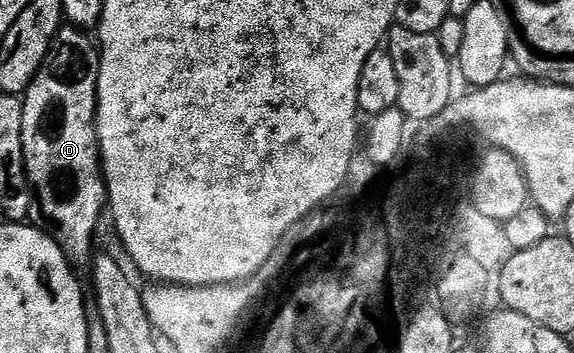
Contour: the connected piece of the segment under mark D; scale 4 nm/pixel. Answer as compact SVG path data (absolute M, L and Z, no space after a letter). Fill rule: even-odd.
M61 26L52 39L52 49L46 54L44 65L38 70L34 82L23 93L22 146L28 184L32 188L32 205L28 220L33 228L45 232L62 250L73 266L91 265L94 259L92 243L96 240L96 227L100 224L100 211L106 208L104 169L100 163L100 140L96 136L96 95L100 54L87 31L75 26Z

